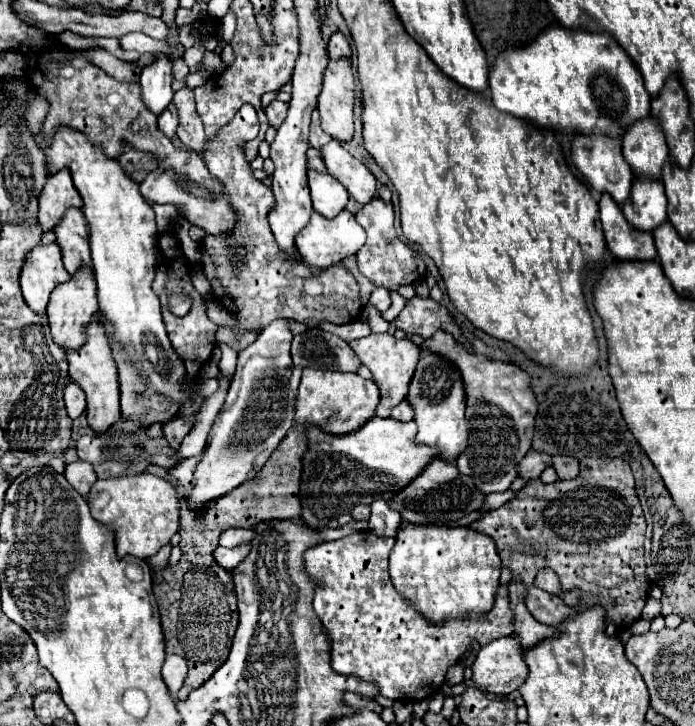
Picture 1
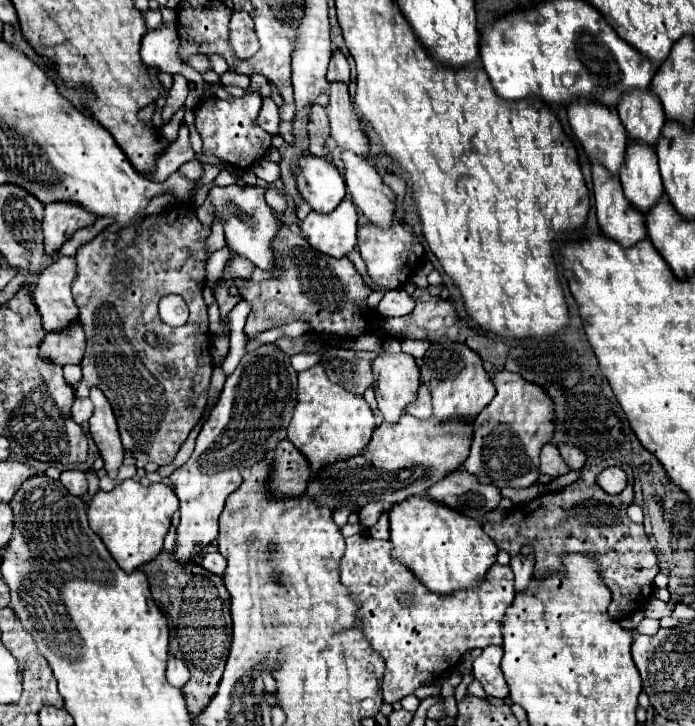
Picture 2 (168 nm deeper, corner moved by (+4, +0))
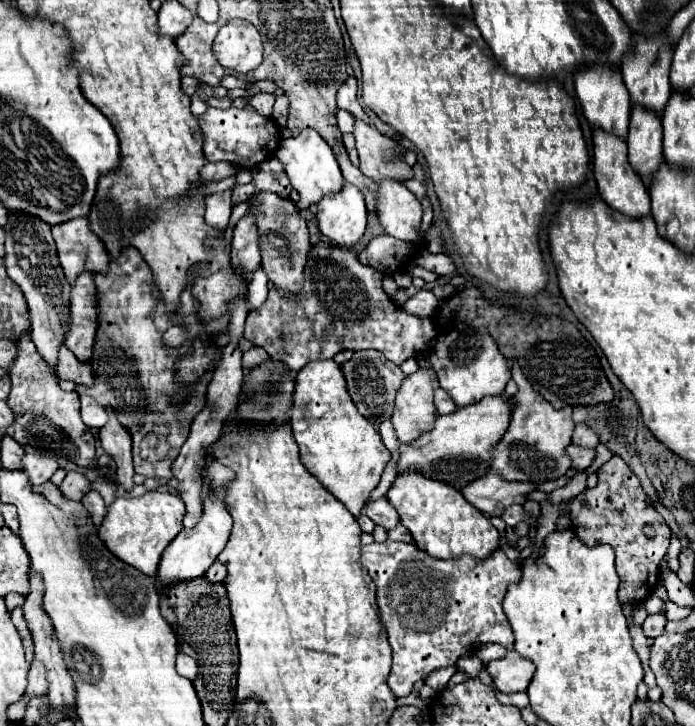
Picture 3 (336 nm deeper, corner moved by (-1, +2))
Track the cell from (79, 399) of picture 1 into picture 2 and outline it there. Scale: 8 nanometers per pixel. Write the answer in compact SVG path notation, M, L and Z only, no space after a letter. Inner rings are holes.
M76 397L74 405L72 405L72 419L74 419L78 425L82 425L84 421L88 421L88 417L90 417L92 413L94 413L92 401L90 401L90 399L80 399L80 397Z

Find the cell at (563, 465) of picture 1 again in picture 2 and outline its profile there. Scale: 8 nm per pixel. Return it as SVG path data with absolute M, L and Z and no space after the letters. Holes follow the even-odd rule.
M558 445L562 459L572 467L572 469L580 469L586 461L586 455L580 453L580 449L574 449L574 445Z

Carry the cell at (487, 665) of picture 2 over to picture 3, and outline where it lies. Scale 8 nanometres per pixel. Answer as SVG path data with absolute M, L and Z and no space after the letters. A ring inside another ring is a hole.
M511 649L505 657L487 663L487 671L493 677L495 689L509 695L515 691L527 691L535 669L531 667L531 661L523 659L517 651Z

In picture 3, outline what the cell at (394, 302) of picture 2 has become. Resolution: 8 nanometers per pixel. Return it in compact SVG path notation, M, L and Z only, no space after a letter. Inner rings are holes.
M421 289L417 293L413 293L403 305L401 309L409 315L419 315L419 317L429 317L435 313L435 307L439 305L439 299L427 291L427 289Z

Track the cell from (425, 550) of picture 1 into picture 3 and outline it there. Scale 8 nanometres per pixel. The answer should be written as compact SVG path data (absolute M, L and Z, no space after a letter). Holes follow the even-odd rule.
M399 475L391 485L387 499L399 513L401 525L409 529L413 543L435 559L449 561L469 555L483 561L495 553L499 545L499 531L489 523L489 519L467 503L457 489L447 487L447 483L435 483L431 479L423 479L423 475Z

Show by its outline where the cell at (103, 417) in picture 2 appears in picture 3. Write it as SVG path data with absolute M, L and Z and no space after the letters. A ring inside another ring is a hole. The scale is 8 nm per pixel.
M107 407L109 421L99 429L99 441L101 447L117 467L117 483L123 485L127 491L133 487L133 463L131 463L131 435L127 435L127 429L117 421L111 407Z

